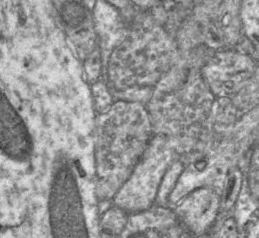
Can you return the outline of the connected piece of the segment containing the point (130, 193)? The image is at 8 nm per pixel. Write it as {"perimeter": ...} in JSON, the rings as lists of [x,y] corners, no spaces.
{"perimeter":[[[153,134],[130,177],[112,199],[127,213],[149,209],[155,201],[159,185],[175,153],[168,137]]]}

